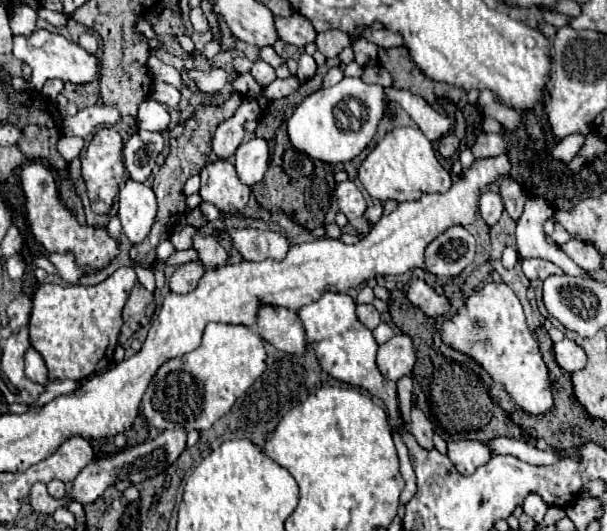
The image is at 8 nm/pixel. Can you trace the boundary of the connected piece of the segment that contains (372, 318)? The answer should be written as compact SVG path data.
M372 303L356 305L356 315L368 329L376 329L378 323L380 323L380 313L376 311L376 307Z

